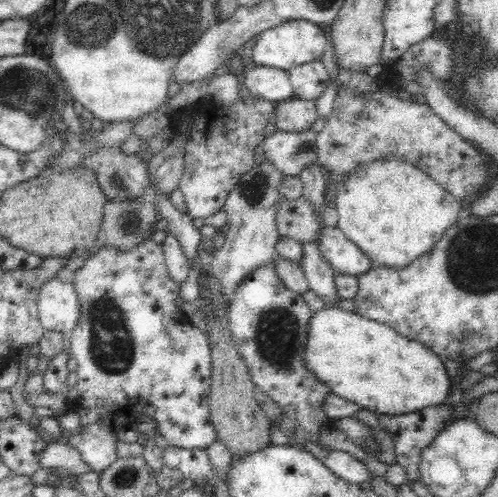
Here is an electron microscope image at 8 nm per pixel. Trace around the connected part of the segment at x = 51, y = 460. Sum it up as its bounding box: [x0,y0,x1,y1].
[39,441,90,475]

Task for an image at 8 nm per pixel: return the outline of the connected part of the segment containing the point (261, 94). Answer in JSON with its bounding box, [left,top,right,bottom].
[244,65,294,103]

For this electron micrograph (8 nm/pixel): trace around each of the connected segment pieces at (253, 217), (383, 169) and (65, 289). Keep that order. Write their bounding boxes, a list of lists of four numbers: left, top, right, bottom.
[[210,159,287,306],[337,156,464,268],[39,276,78,336]]

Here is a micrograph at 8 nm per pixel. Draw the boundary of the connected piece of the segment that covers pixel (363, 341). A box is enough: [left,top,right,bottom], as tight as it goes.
[303,305,450,415]

